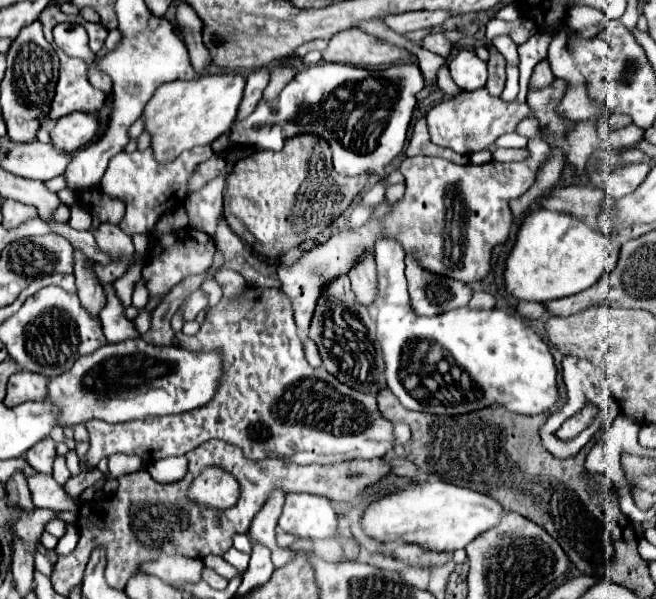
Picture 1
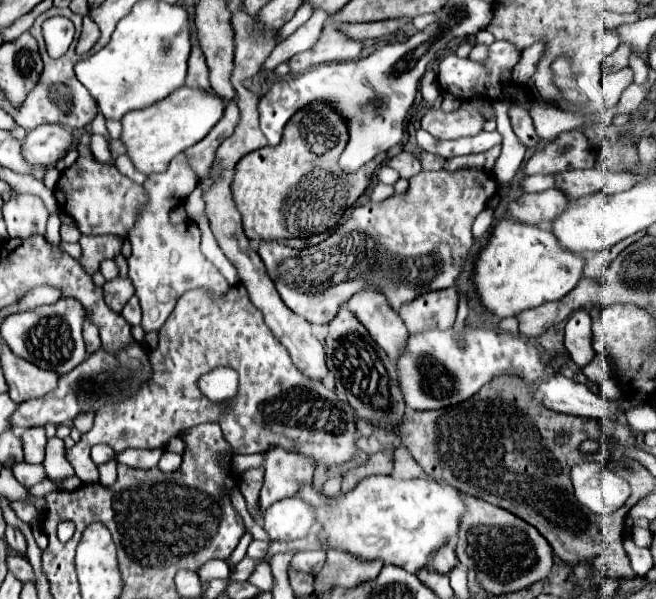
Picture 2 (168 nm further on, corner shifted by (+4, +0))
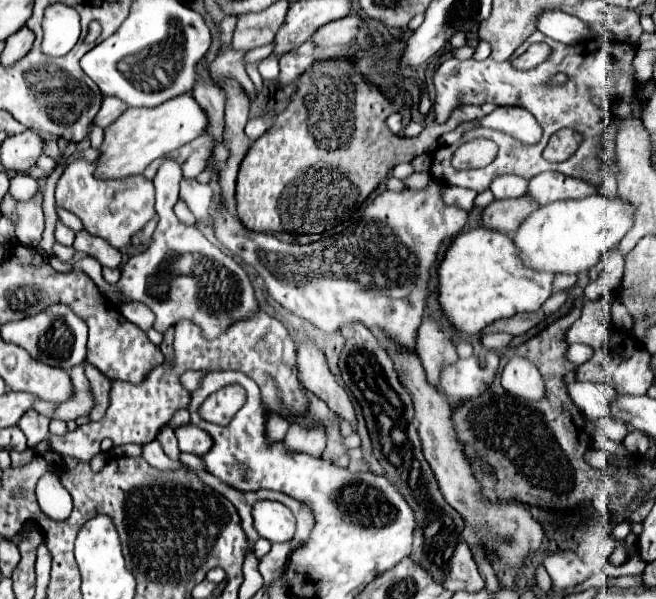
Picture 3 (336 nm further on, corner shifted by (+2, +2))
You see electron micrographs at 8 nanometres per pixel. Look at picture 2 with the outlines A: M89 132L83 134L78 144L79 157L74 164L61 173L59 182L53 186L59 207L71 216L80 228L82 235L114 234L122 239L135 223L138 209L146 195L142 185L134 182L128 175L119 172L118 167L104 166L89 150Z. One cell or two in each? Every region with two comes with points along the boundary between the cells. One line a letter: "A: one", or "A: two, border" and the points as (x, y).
A: one

